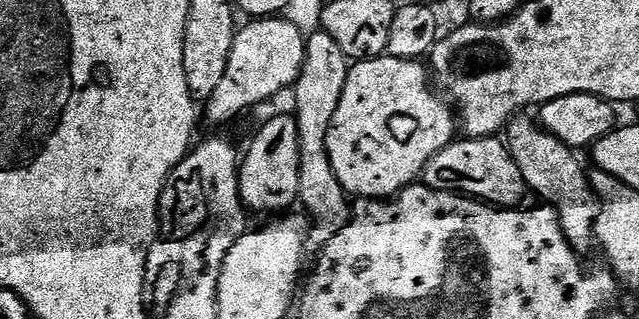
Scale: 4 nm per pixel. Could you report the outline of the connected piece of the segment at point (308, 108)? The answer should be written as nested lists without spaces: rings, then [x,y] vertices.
[[[321,28],[315,30],[314,35],[306,38],[304,62],[292,87],[292,95],[294,94],[292,113],[294,125],[298,128],[298,202],[306,209],[306,214],[314,225],[308,230],[308,246],[311,251],[317,252],[328,244],[328,240],[332,240],[332,236],[336,236],[336,232],[340,232],[340,228],[346,225],[348,217],[348,195],[340,180],[336,180],[336,174],[332,172],[326,148],[326,133],[332,124],[332,116],[336,116],[336,104],[340,104],[340,96],[344,92],[351,63],[344,56],[344,52],[340,52],[340,44],[336,44],[332,36],[328,36]]]

